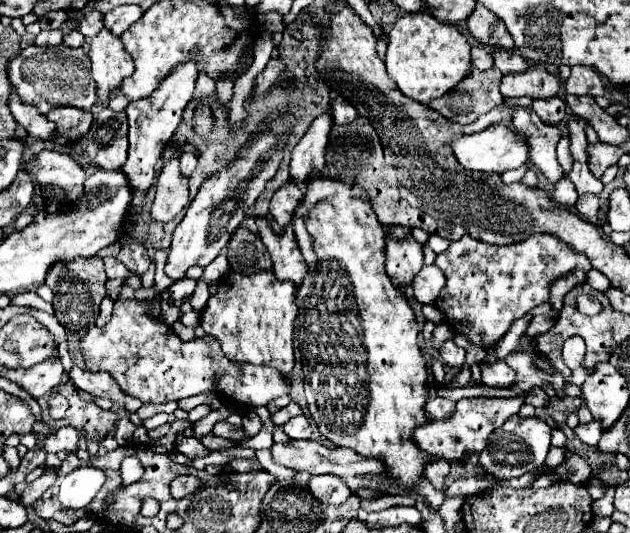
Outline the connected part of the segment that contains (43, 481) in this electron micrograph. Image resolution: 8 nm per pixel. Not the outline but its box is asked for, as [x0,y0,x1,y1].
[19,468,57,508]

